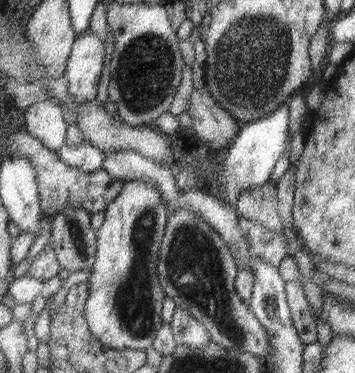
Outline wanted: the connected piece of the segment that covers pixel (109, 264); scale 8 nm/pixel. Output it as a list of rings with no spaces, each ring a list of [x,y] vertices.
[[[150,180],[126,181],[118,199],[105,210],[106,220],[97,230],[98,256],[89,282],[90,294],[86,300],[86,318],[93,336],[110,348],[145,350],[154,344],[161,330],[162,302],[167,294],[158,277],[158,260],[167,229],[168,207],[160,192]]]

